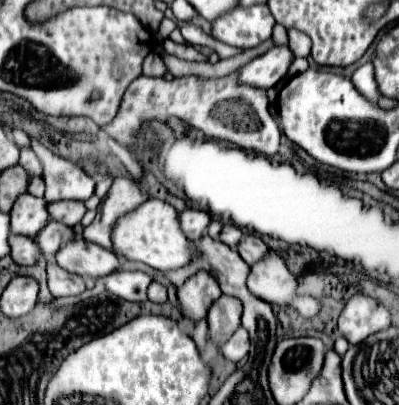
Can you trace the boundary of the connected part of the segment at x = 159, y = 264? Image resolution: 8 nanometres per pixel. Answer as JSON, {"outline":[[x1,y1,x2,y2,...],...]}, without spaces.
{"outline":[[150,198,138,208,134,208,128,214,128,224,114,226,112,248,116,254,124,256,126,260,138,260,162,272,186,266,194,250,192,242,182,234,178,226,178,212,170,204,156,198]]}

